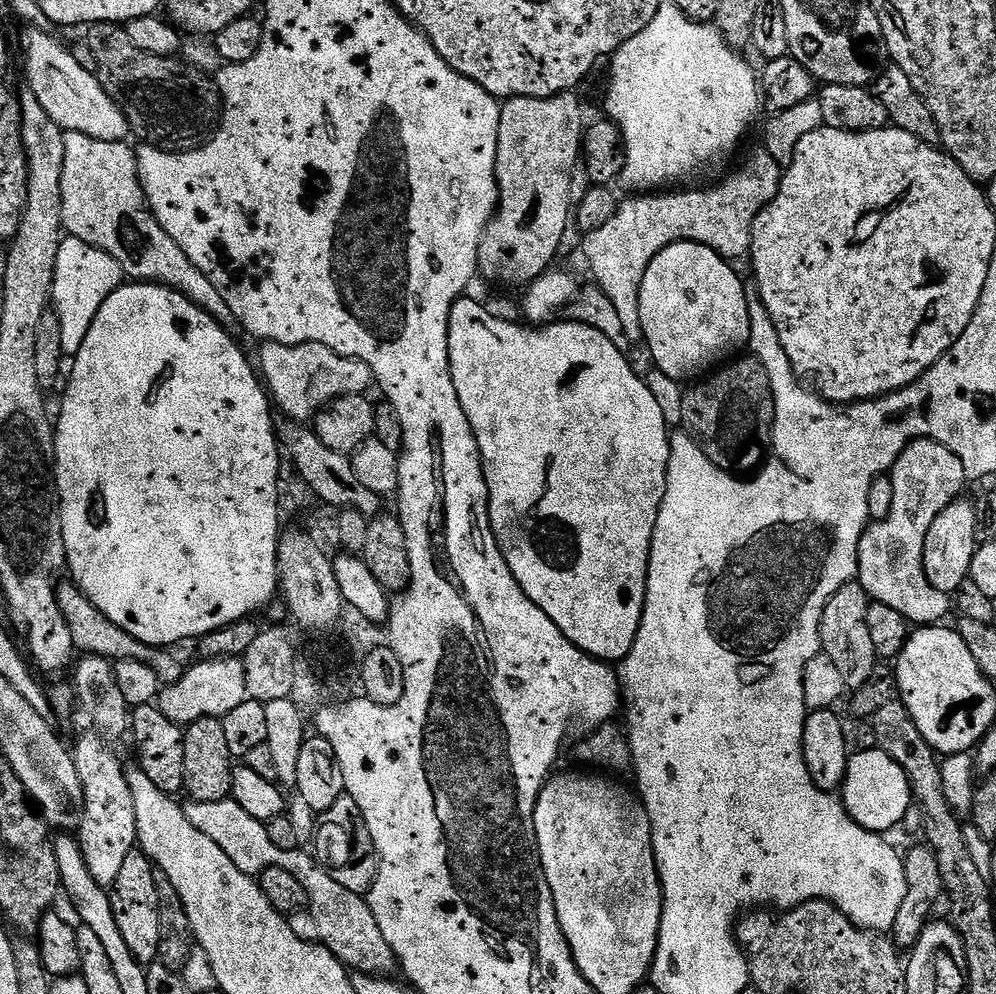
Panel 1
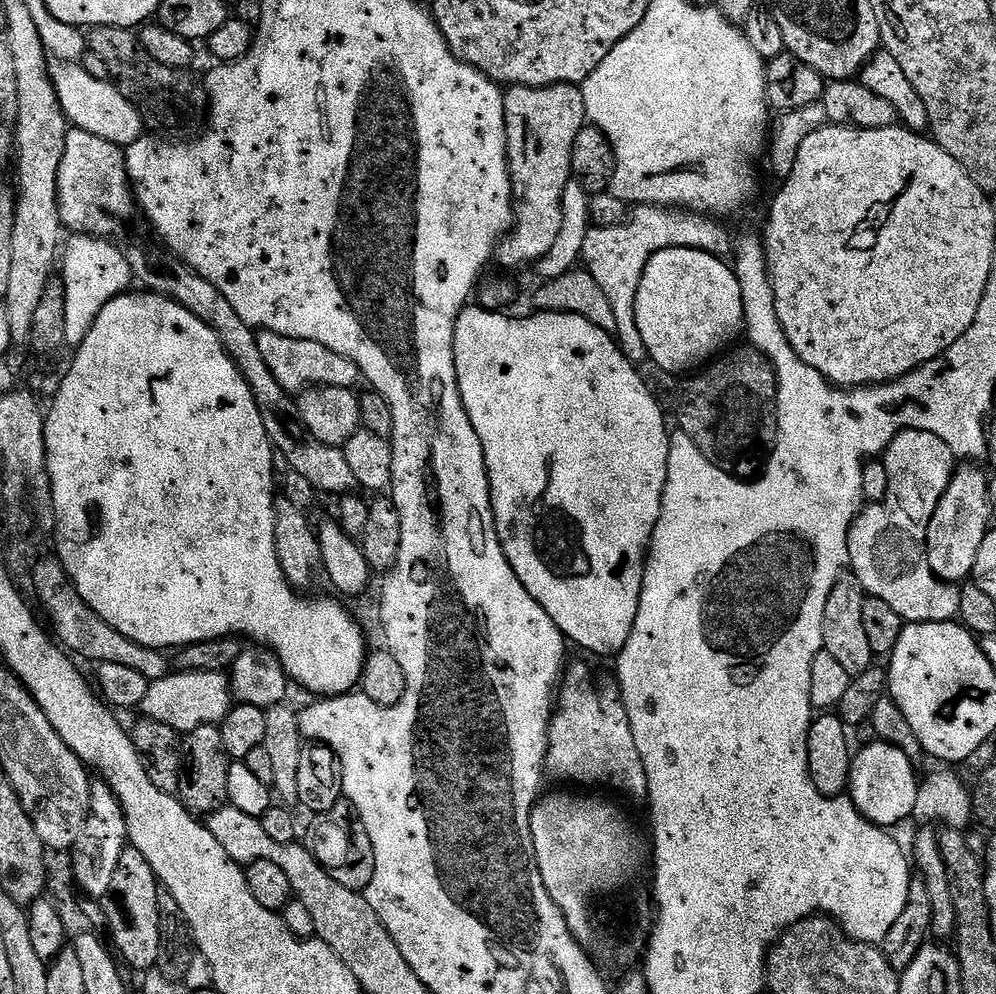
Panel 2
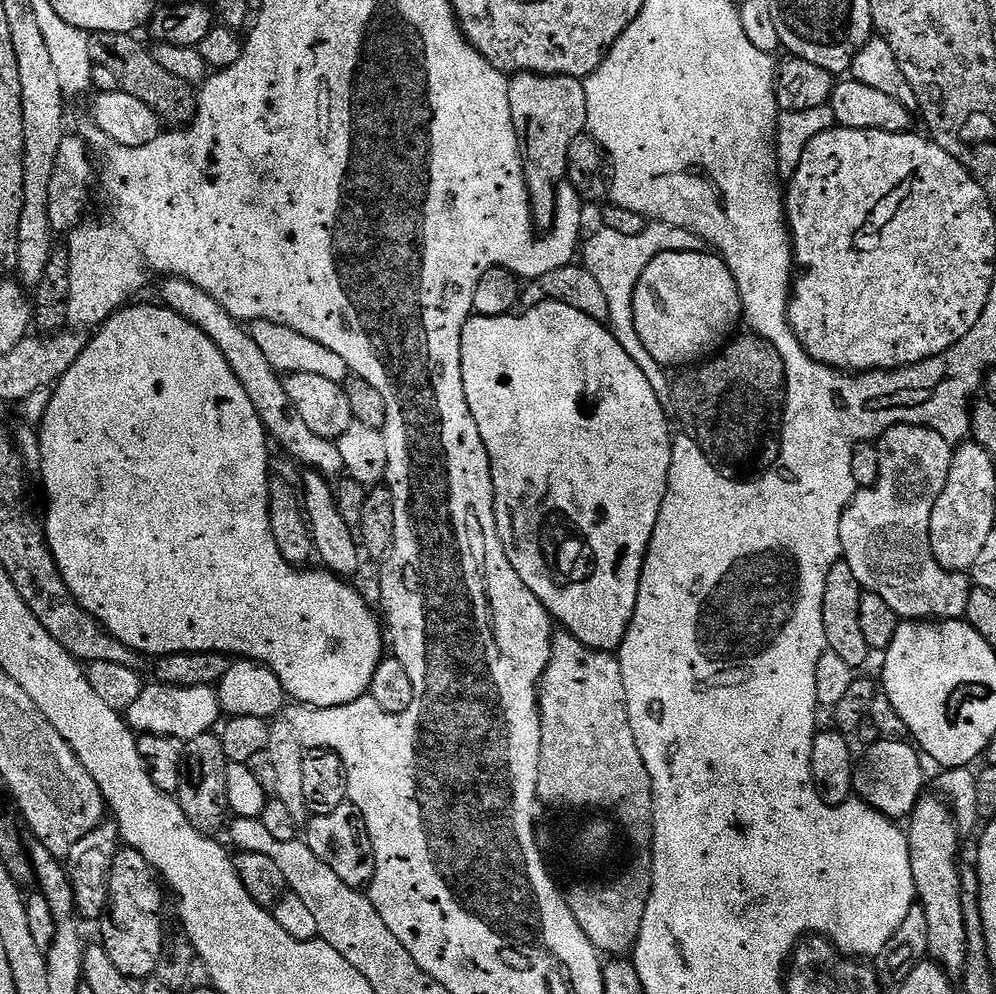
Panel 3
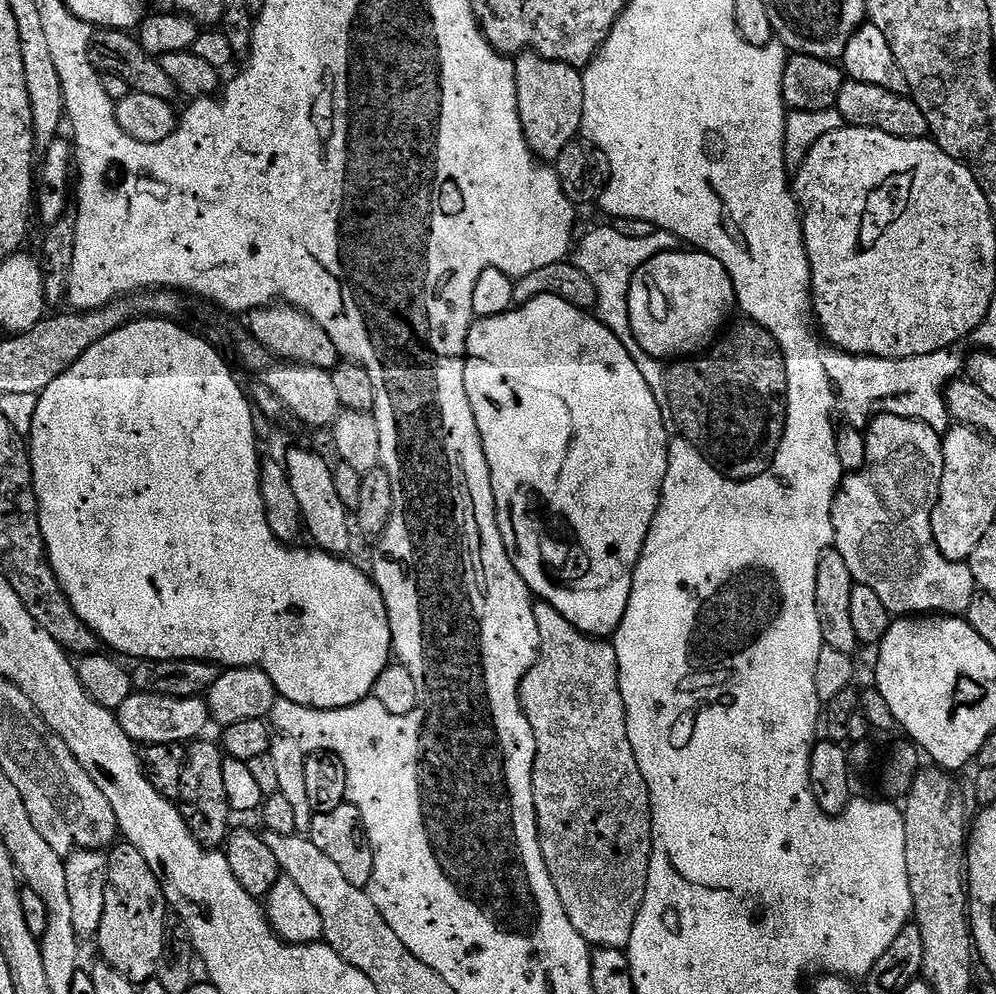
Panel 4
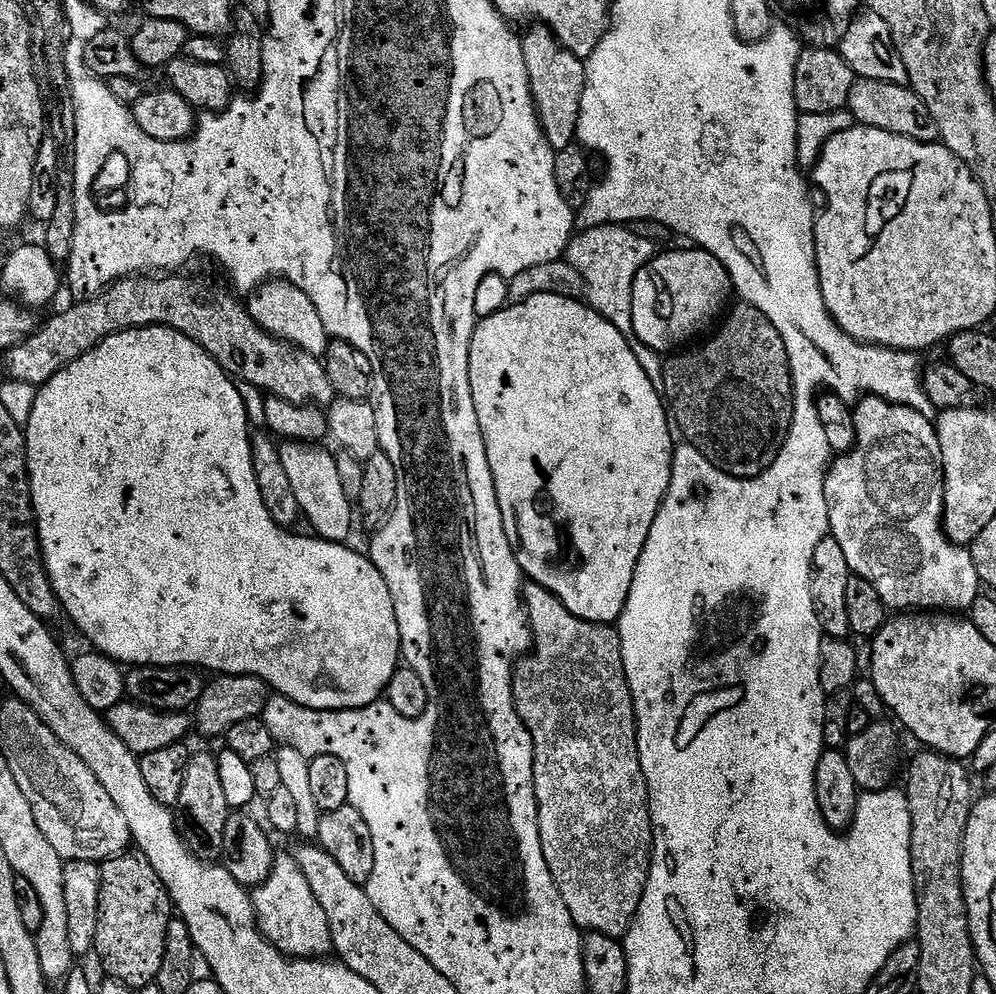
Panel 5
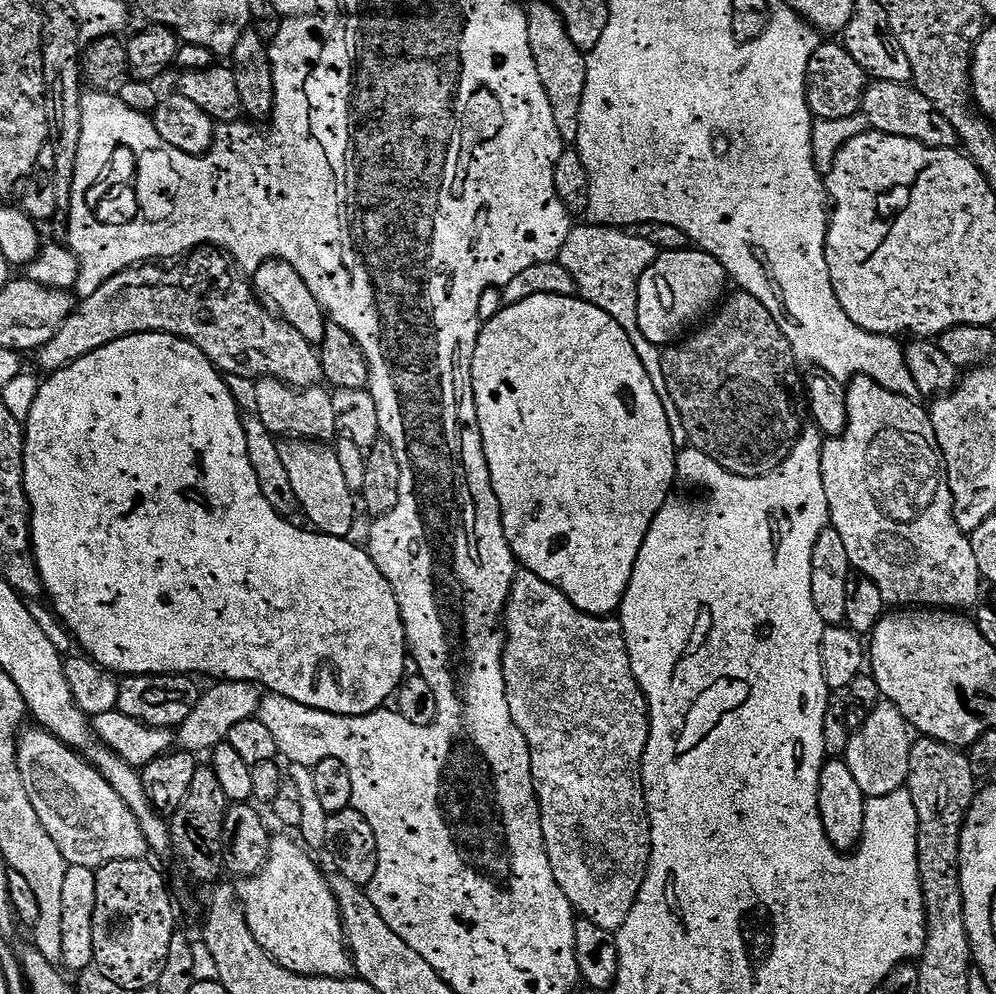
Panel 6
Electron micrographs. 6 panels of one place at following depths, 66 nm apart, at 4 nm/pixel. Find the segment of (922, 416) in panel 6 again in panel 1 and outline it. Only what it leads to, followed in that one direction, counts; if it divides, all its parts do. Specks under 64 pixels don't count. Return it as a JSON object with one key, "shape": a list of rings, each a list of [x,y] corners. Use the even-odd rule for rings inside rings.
{"shape":[[[912,440],[902,450],[902,454],[894,462],[892,471],[892,485],[894,486],[894,506],[884,520],[869,523],[865,528],[860,545],[858,546],[858,582],[868,591],[869,597],[877,604],[885,604],[898,614],[902,614],[912,626],[936,626],[951,613],[954,600],[951,595],[942,590],[934,590],[926,578],[924,569],[924,547],[926,534],[930,526],[934,526],[934,518],[946,510],[955,500],[961,499],[960,492],[966,485],[966,477],[962,470],[962,462],[958,462],[958,454],[946,450],[933,440]]]}

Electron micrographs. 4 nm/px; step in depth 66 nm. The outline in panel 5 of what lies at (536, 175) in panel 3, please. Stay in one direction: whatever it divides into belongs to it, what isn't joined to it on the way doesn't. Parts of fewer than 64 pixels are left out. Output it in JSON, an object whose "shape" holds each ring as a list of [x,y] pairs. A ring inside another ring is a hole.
{"shape":[[[532,26],[528,33],[522,36],[522,54],[526,58],[526,70],[532,87],[532,103],[536,105],[536,114],[540,118],[540,125],[544,131],[544,137],[548,139],[548,145],[553,150],[569,148],[576,140],[578,130],[578,118],[582,110],[582,94],[584,93],[585,61],[580,60],[570,50],[566,50],[556,40],[556,37],[544,26]]]}

